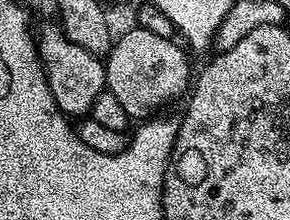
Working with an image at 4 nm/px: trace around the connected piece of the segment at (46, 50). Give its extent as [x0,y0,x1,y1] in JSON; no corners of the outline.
[35,24,106,119]

